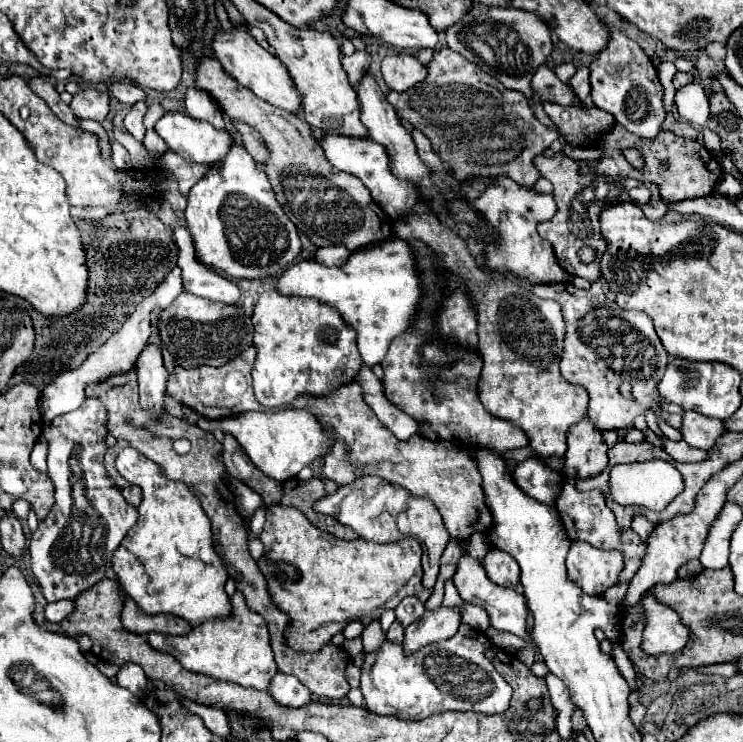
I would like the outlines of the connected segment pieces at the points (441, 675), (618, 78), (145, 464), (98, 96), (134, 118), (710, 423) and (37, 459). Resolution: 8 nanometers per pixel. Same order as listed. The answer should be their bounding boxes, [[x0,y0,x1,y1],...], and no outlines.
[[360,624,512,720],[590,26,666,138],[112,450,232,624],[70,88,110,122],[124,102,148,140],[682,412,726,450],[30,436,48,470]]

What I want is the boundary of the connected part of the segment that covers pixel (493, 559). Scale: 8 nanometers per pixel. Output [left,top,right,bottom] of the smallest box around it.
[484,548,520,588]

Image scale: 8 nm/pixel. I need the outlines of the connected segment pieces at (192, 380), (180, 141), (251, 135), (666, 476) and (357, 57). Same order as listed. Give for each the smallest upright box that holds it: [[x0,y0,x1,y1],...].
[[168,348,264,418],[154,112,234,166],[232,120,266,166],[610,460,684,510],[342,50,370,86]]

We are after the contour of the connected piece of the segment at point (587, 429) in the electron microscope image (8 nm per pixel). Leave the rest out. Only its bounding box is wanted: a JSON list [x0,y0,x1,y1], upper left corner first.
[562,418,608,478]

